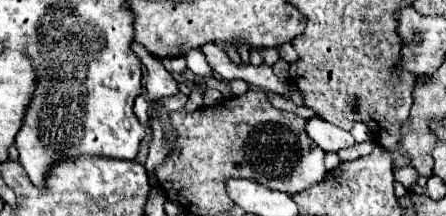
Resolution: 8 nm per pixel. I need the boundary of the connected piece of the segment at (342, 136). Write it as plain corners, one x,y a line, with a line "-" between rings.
321,117
307,119
305,131
309,139
317,143
323,151
341,151
341,149
349,149
355,145
355,139
351,137
349,131
339,129
337,125
331,125

